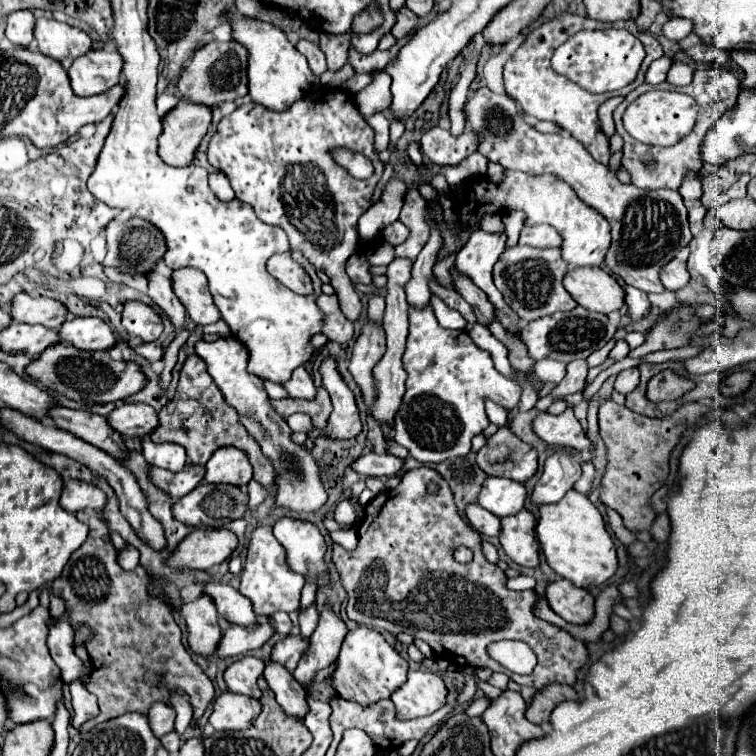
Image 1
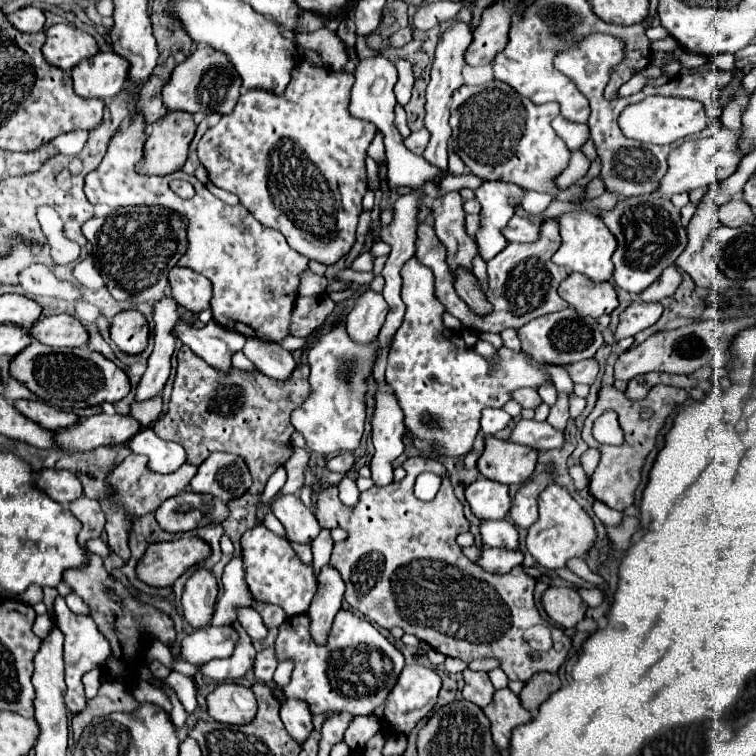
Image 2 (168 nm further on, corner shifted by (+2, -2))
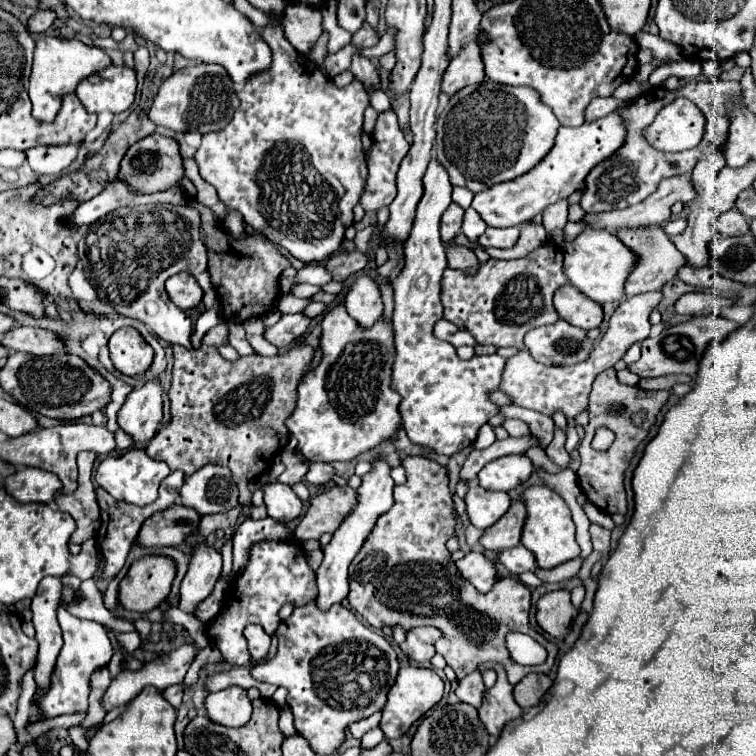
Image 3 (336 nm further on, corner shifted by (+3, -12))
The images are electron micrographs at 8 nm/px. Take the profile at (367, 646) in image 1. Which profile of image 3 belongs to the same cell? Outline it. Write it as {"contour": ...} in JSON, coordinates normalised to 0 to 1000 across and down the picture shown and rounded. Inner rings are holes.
{"contour":[[[417,796],[401,804],[390,804],[388,812],[366,831],[366,844],[369,844],[366,865],[353,876],[337,878],[335,897],[340,897],[343,902],[377,907],[382,913],[380,931],[388,939],[393,968],[406,976],[417,995],[440,997],[451,987],[454,968],[462,958],[507,939],[512,915],[522,905],[528,889],[525,865],[504,839],[480,828],[470,817],[470,812],[451,799],[438,802],[435,810],[425,810],[417,802]]]}

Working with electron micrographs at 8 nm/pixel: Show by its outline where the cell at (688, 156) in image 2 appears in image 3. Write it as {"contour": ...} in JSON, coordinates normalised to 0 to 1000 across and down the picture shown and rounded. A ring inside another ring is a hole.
{"contour":[[[901,230],[901,233],[888,233],[874,238],[874,243],[869,246],[869,251],[851,265],[851,270],[840,270],[832,272],[827,278],[811,278],[811,280],[798,280],[798,283],[774,283],[774,294],[779,294],[782,302],[800,302],[800,304],[813,304],[813,302],[843,302],[843,299],[858,299],[858,296],[874,296],[882,294],[888,286],[888,272],[893,267],[903,267],[911,270],[922,262],[922,251],[917,246],[917,238],[911,230]]]}

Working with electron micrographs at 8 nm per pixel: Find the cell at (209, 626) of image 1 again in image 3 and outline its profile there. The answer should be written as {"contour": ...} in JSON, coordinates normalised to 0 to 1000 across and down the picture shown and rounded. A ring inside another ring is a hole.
{"contour":[[[263,720],[255,728],[255,741],[239,770],[239,796],[237,804],[247,812],[258,812],[263,799],[282,783],[287,765],[292,762],[292,733]]]}

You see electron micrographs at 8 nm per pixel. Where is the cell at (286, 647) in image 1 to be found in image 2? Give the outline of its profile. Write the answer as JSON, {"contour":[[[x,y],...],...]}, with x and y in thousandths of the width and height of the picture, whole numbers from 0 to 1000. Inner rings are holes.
{"contour":[[[349,857],[347,862],[339,865],[339,876],[333,884],[333,892],[339,894],[339,899],[344,902],[360,902],[360,892],[368,881],[368,873],[362,870],[362,857]]]}

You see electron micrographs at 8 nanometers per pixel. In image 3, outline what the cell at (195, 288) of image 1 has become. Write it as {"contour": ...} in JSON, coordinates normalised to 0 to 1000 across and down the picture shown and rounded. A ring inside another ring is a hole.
{"contour":[[[247,360],[226,365],[218,373],[218,381],[221,381],[221,389],[224,389],[226,399],[234,402],[239,410],[261,407],[269,397],[269,384],[263,381],[261,370]]]}

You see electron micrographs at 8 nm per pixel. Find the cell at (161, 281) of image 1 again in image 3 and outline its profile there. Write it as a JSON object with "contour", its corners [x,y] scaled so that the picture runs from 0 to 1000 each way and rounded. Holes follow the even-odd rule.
{"contour":[[[197,503],[192,511],[176,516],[160,537],[157,563],[176,577],[179,587],[194,587],[210,569],[216,553],[216,513],[210,503]]]}

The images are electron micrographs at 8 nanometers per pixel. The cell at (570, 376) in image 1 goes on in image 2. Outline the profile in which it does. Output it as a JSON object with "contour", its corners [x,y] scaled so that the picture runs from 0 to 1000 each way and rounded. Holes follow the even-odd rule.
{"contour":[[[738,521],[738,532],[728,540],[725,558],[728,558],[735,569],[746,569],[751,553],[754,553],[754,550],[751,550],[751,524],[749,524],[749,521]]]}

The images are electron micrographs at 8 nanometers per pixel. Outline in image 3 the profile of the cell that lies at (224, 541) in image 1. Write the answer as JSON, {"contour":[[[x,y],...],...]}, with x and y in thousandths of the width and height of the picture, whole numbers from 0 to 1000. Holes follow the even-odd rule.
{"contour":[[[189,735],[179,741],[157,772],[163,804],[194,812],[221,794],[234,746],[224,735]]]}

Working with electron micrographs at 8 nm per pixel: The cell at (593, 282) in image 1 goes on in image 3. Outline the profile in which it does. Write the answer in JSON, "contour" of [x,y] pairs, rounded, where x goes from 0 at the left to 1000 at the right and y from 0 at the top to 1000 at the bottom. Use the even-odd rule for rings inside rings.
{"contour":[[[747,376],[742,378],[734,392],[734,410],[739,413],[739,418],[745,423],[750,423],[758,431],[766,431],[771,437],[782,437],[790,434],[798,426],[798,407],[795,402],[774,394],[774,389],[763,381],[758,381],[758,376]]]}

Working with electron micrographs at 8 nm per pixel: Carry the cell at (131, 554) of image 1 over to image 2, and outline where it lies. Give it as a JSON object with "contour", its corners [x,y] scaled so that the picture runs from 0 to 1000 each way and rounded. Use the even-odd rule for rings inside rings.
{"contour":[[[169,601],[159,614],[151,616],[151,622],[140,630],[140,640],[148,646],[143,659],[138,659],[135,675],[140,680],[140,706],[143,706],[143,725],[156,733],[164,743],[173,735],[169,725],[169,709],[175,698],[172,685],[185,685],[196,677],[204,677],[220,659],[233,656],[235,651],[243,651],[251,640],[251,635],[259,627],[259,616],[243,611],[233,624],[225,624],[220,630],[214,627],[198,627],[196,606],[183,601]]]}

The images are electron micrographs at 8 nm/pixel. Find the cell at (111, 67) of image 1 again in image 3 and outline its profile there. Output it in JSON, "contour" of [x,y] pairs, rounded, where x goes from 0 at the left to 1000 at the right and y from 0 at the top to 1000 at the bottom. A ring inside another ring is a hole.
{"contour":[[[144,87],[126,101],[107,106],[102,114],[102,130],[118,148],[163,148],[179,130],[179,93],[168,87]]]}

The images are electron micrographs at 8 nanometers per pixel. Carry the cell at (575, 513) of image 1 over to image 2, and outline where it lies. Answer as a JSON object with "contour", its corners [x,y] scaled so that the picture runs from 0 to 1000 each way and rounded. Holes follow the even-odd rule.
{"contour":[[[730,640],[720,646],[712,656],[712,688],[698,698],[696,706],[696,722],[698,730],[706,735],[709,746],[725,754],[746,751],[749,741],[759,735],[778,735],[778,725],[786,720],[788,704],[783,685],[767,672],[767,667],[751,653],[749,646]]]}

